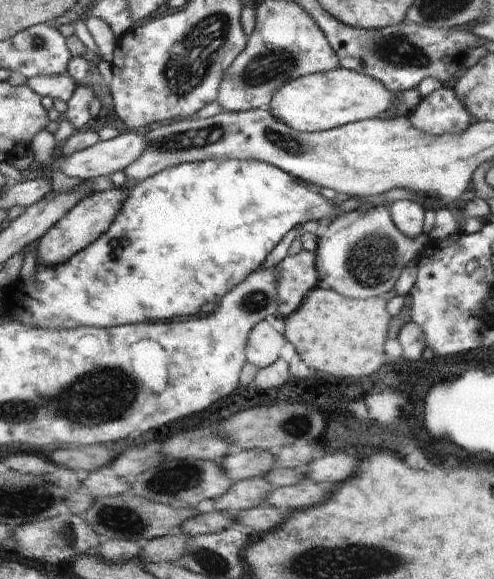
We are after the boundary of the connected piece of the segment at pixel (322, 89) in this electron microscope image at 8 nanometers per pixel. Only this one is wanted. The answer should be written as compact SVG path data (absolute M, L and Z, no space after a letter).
M342 67L337 70L325 72L309 72L302 78L293 78L288 83L279 86L269 110L273 117L283 121L296 131L307 133L327 131L336 127L341 127L361 120L377 119L379 114L383 114L395 107L395 94L393 94L379 80L366 76L364 73L352 72Z

